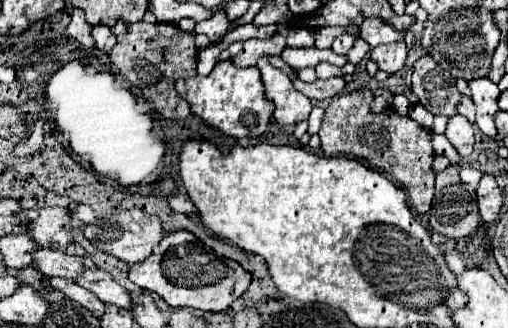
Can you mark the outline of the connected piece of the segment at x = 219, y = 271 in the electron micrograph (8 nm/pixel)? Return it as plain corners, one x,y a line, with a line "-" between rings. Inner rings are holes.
186,230
168,232
148,258
130,266
128,278
140,288
156,292
168,306
222,312
246,292
252,276
238,262
220,258
200,244
202,242

